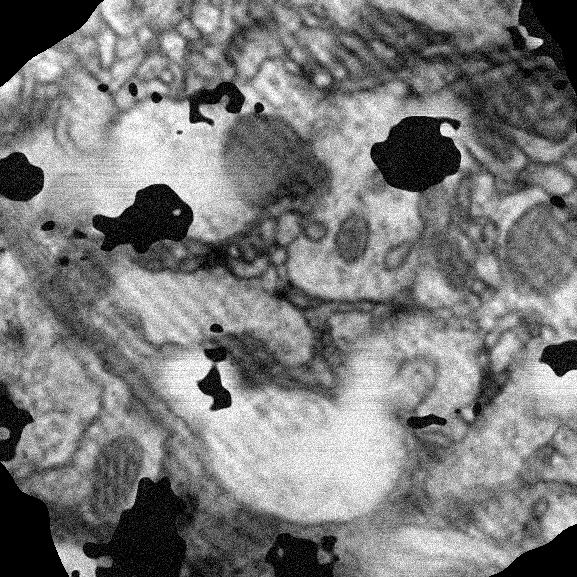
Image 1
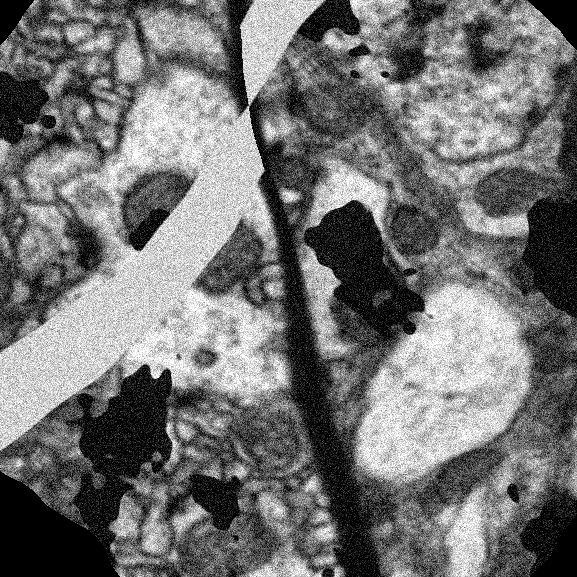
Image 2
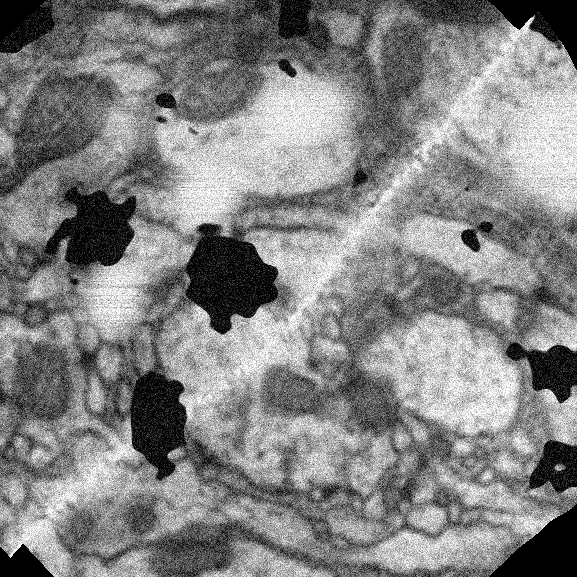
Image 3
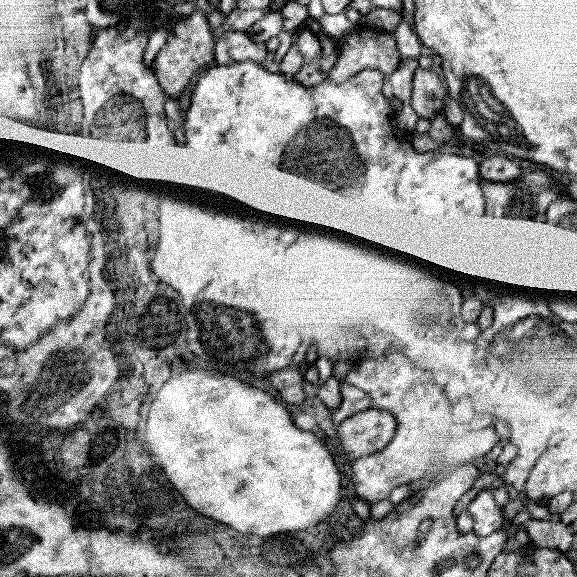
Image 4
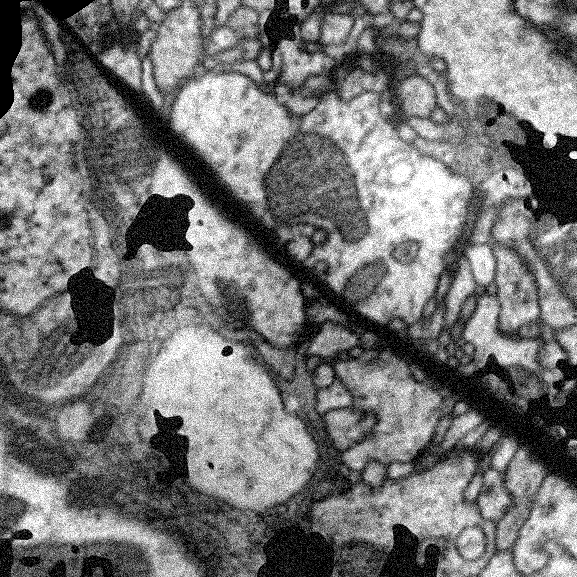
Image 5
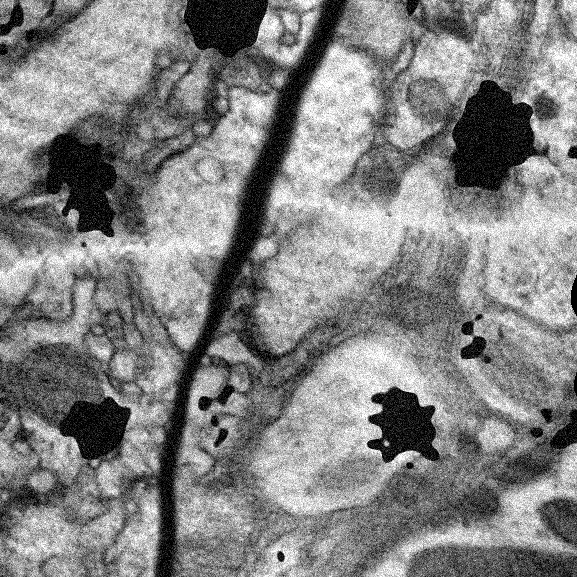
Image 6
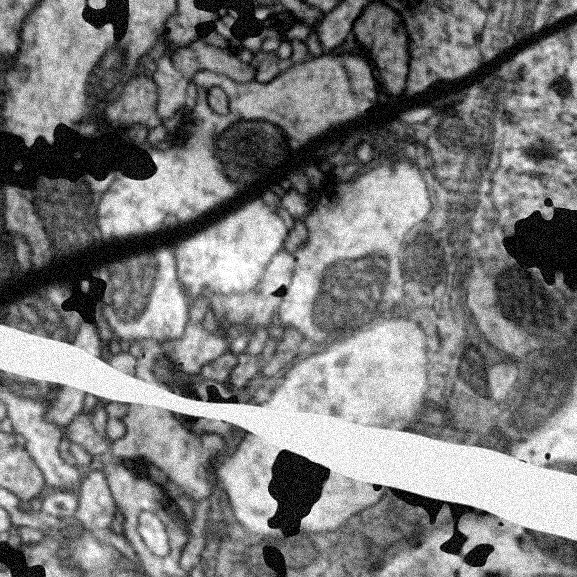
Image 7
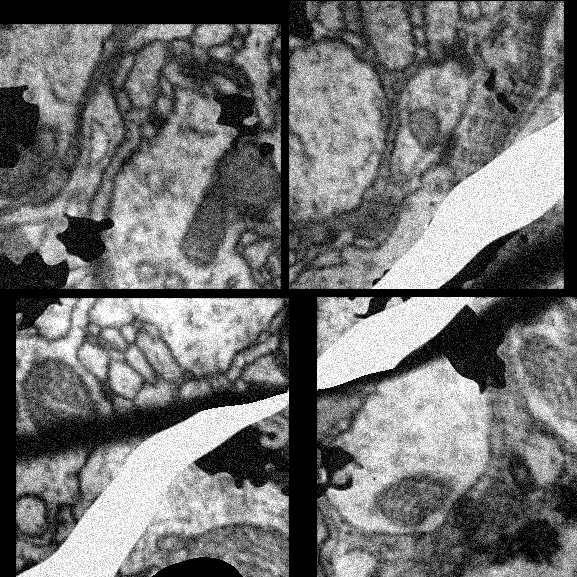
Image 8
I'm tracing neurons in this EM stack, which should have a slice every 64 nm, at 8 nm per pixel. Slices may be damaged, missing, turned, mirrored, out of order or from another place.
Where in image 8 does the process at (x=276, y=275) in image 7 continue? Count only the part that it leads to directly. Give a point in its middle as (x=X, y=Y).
(x=263, y=370)

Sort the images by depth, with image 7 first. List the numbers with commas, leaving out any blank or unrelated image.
7, 2, 4, 1, 5, 6, 8, 3

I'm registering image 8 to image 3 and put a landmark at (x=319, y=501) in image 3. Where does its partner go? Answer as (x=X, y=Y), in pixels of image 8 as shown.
(x=144, y=120)

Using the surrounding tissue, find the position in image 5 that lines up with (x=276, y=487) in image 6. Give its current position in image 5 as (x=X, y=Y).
(x=282, y=480)

